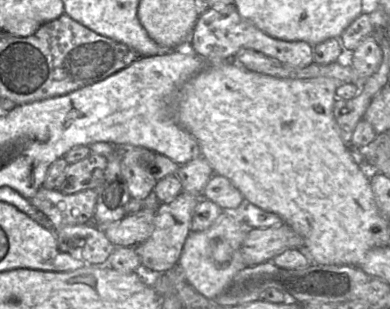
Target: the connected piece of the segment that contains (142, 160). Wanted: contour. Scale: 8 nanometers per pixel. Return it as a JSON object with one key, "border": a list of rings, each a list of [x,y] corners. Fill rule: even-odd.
{"border":[[[126,147],[121,161],[121,172],[131,198],[144,201],[154,191],[156,153],[143,147]]]}

